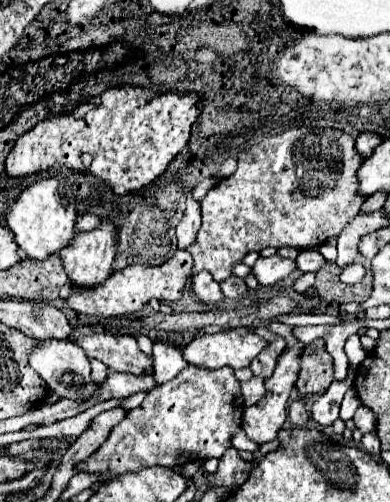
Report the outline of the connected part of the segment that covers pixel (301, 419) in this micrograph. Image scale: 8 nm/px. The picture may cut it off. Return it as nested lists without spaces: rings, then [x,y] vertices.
[[[298,398],[296,402],[292,402],[292,404],[290,404],[290,408],[288,408],[288,418],[290,418],[290,422],[292,422],[292,424],[296,424],[296,426],[306,426],[306,424],[308,424],[310,414],[306,412],[304,402],[302,402],[300,398]]]

